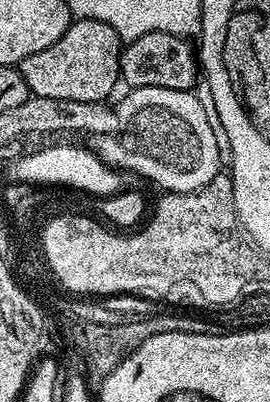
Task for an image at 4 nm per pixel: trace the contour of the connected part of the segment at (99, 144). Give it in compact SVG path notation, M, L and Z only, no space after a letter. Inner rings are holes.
M143 86L130 88L124 93L118 104L115 104L117 123L119 127L102 136L92 137L91 148L103 163L114 169L142 176L153 184L158 184L165 192L194 192L211 178L215 178L222 171L223 165L219 158L219 146L215 146L215 130L213 121L200 104L196 91L167 90L163 86Z

